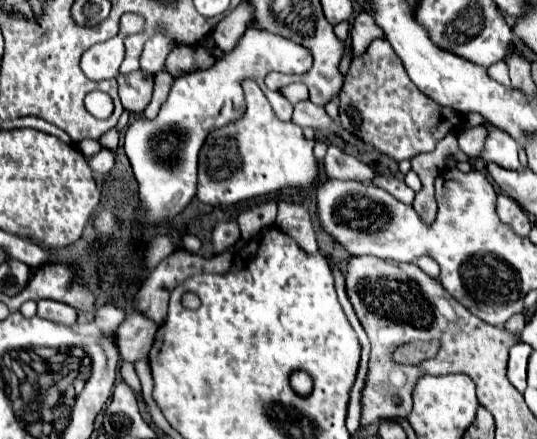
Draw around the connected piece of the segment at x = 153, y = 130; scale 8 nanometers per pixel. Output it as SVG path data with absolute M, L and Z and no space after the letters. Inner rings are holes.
M249 24L235 48L217 58L213 66L175 78L169 98L161 106L157 118L149 120L139 116L127 126L125 132L123 148L139 184L143 222L147 220L145 226L159 226L163 220L183 212L183 208L193 200L197 186L197 154L207 134L215 128L235 122L245 114L245 98L241 90L243 80L255 80L261 90L265 90L265 96L271 102L277 118L291 120L293 106L281 96L281 92L271 92L263 84L263 78L271 70L301 74L309 70L311 62L313 58L309 50L305 50L301 44L281 38L281 34L261 30L257 24Z

